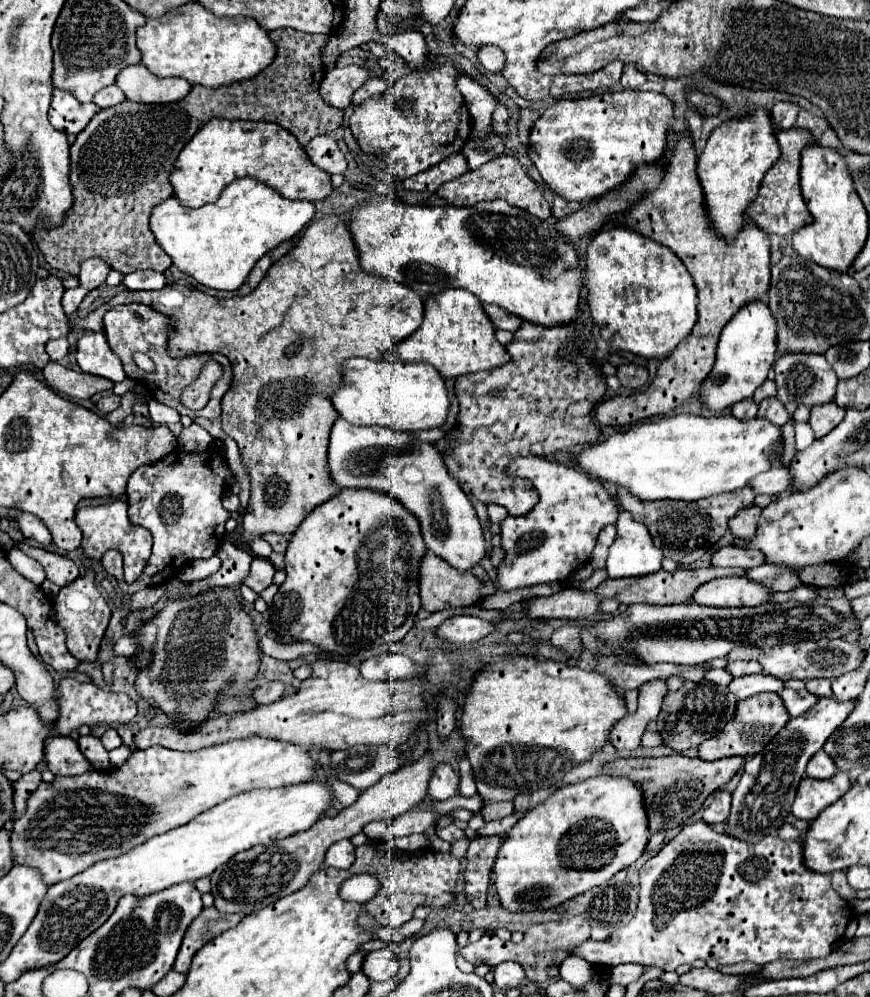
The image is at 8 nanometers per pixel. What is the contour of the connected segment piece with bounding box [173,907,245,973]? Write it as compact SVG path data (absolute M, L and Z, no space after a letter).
M215 907L203 909L201 915L189 925L173 969L175 969L177 973L187 973L189 967L191 967L193 955L195 955L205 943L209 943L215 935L219 935L219 933L235 927L243 917L245 917L245 915L239 915L239 913L237 913L237 915L223 915L223 913L219 913Z

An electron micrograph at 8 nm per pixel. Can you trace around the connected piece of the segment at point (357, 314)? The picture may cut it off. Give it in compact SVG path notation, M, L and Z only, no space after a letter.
M325 215L313 221L291 253L283 261L279 259L257 289L245 297L215 299L187 281L177 281L161 291L121 291L87 317L69 321L71 331L103 331L103 315L109 309L119 303L145 303L171 317L169 351L173 357L219 351L227 355L233 365L233 393L227 393L221 401L221 423L223 431L237 441L251 477L249 509L241 519L241 531L237 531L243 545L265 533L293 533L297 523L315 507L343 489L331 481L327 465L329 433L339 417L331 405L331 395L341 387L343 363L351 357L381 359L387 349L407 339L423 321L423 299L415 291L399 293L397 283L369 275L359 267L359 251L347 221L347 215Z

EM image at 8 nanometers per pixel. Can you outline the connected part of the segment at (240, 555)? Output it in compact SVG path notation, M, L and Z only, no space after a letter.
M223 541L223 545L218 549L217 555L223 561L223 565L221 565L221 569L217 573L213 573L211 577L207 577L203 581L197 581L197 583L183 585L183 583L175 581L173 585L177 589L185 587L189 593L199 593L199 591L207 589L209 585L215 587L215 585L237 585L237 583L243 583L245 577L249 575L250 564L253 560L252 554L237 545L233 545L231 541Z

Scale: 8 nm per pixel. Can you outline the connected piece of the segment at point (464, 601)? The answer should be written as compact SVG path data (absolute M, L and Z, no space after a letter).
M431 551L423 555L419 563L419 597L421 597L421 607L425 611L435 613L435 611L443 611L449 607L473 605L479 599L479 589L481 589L481 583L473 573L451 567L447 561L443 561L439 555Z

